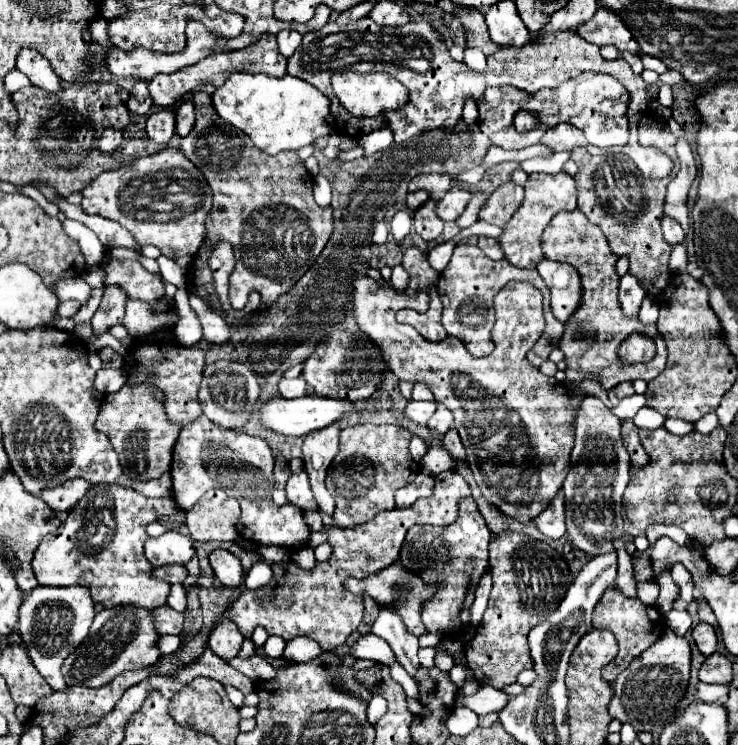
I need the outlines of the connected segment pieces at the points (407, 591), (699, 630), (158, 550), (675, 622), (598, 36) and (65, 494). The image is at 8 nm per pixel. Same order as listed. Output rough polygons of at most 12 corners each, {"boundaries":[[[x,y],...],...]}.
{"boundaries":[[[391,564],[367,580],[347,580],[375,604],[395,604],[407,632],[421,636],[419,608],[431,596],[415,572]],[[699,622],[693,640],[703,656],[711,656],[717,634],[711,624]],[[177,530],[145,542],[153,566],[187,564],[193,540]],[[671,610],[667,624],[677,636],[691,628],[687,610]],[[609,8],[575,32],[595,44],[637,52],[625,22]],[[75,478],[47,488],[41,500],[69,512],[91,484]]]}

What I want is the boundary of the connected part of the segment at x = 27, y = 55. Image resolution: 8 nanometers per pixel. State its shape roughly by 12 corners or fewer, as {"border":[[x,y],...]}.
{"border":[[33,48],[17,56],[21,70],[35,86],[57,92],[59,76]]}

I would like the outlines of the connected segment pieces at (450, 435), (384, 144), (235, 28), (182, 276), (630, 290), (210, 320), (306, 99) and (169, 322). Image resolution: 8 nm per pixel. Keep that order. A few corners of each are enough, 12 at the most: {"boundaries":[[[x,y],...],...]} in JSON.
{"boundaries":[[[455,428],[443,438],[445,448],[457,456],[465,458],[465,448]],[[389,128],[371,132],[359,146],[365,156],[381,152],[393,144]],[[205,4],[199,22],[213,34],[233,38],[243,30],[243,16]],[[161,256],[161,276],[187,290],[189,274],[175,260]],[[635,276],[621,278],[623,312],[635,316],[647,288]],[[189,292],[189,304],[201,320],[203,338],[227,340],[225,320],[201,296]],[[231,74],[225,122],[267,154],[333,132],[329,98],[289,74]],[[129,300],[123,326],[133,338],[173,328],[179,316]]]}

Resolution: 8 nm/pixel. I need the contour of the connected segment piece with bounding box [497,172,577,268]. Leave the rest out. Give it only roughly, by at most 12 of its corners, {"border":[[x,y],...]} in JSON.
{"border":[[529,174],[525,202],[497,238],[519,268],[543,260],[541,234],[577,208],[575,180]]}

